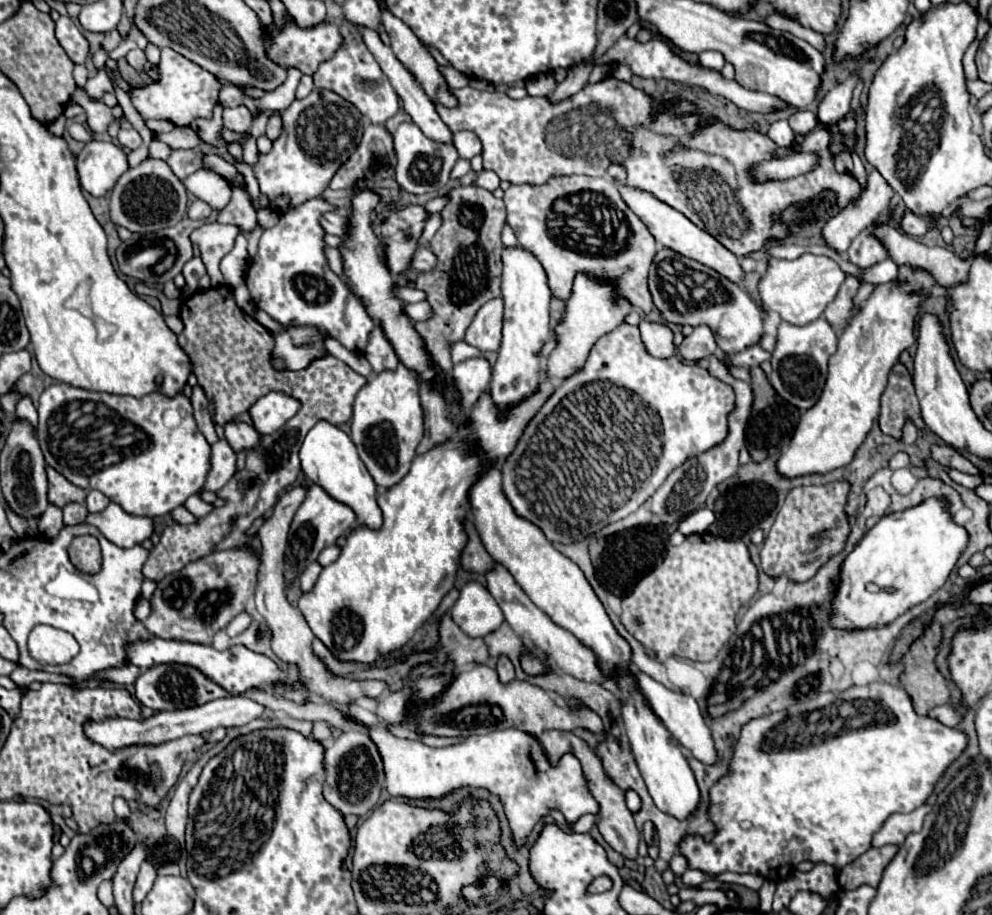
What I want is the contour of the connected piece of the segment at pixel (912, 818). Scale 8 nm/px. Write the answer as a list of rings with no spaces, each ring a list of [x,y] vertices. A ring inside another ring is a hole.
[[[929,804],[919,806],[917,810],[909,812],[909,814],[891,814],[885,824],[881,826],[879,832],[875,832],[873,836],[873,848],[883,848],[887,844],[903,844],[905,836],[911,832],[919,832],[923,826],[923,820],[927,816],[927,812],[931,810]]]

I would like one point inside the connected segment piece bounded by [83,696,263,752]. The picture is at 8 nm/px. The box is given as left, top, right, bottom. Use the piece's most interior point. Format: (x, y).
(114, 734)

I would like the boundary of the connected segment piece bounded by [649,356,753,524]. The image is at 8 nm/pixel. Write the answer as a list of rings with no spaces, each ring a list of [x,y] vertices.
[[[715,356],[709,358],[709,368],[707,370],[717,380],[729,384],[733,388],[733,392],[735,392],[735,408],[733,408],[733,412],[729,416],[729,434],[727,434],[727,438],[723,442],[719,442],[717,446],[713,446],[707,452],[703,452],[703,456],[695,456],[695,458],[683,462],[679,468],[675,468],[675,472],[671,472],[671,476],[667,476],[665,484],[651,496],[651,500],[649,500],[651,510],[665,524],[679,522],[681,518],[685,518],[693,510],[701,508],[703,502],[705,502],[705,498],[709,496],[709,492],[719,482],[723,482],[729,476],[733,476],[737,472],[737,466],[739,466],[737,460],[739,460],[739,450],[745,444],[745,426],[747,426],[747,418],[749,418],[751,406],[753,406],[753,390],[751,390],[751,384],[749,382],[743,382],[743,380],[733,378],[731,372],[727,370],[727,366],[719,358],[715,358]]]

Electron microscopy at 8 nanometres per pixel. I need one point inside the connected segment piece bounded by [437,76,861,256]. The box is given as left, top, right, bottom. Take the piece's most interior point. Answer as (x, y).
(529, 141)

